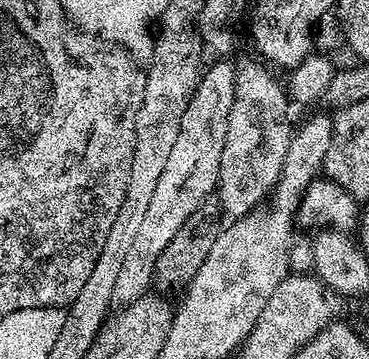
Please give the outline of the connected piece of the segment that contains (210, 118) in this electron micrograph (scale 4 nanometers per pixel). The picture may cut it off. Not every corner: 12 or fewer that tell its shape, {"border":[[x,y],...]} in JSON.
{"border":[[219,58],[181,131],[113,285],[152,287],[161,250],[218,189],[235,64]]}

